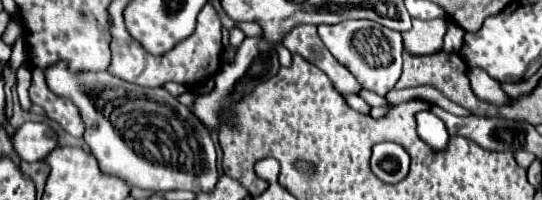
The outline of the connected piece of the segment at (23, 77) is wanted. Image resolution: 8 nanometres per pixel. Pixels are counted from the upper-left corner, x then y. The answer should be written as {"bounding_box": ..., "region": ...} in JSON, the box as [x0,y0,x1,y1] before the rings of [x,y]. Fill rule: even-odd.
{"bounding_box":[17,61,31,111],"region":[[[25,61],[25,63],[17,69],[17,93],[19,93],[21,107],[23,107],[25,111],[31,107],[31,101],[29,101],[29,95],[27,95],[29,85],[31,85],[31,71],[29,71],[29,63]]]}

